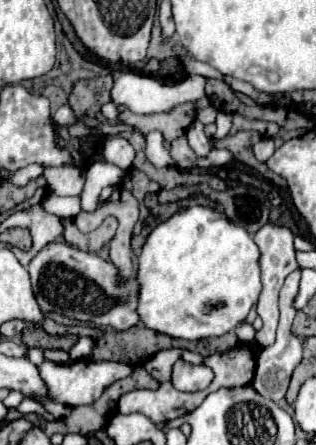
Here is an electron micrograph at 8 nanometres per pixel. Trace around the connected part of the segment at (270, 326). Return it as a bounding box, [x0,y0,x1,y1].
[253,224,297,348]

